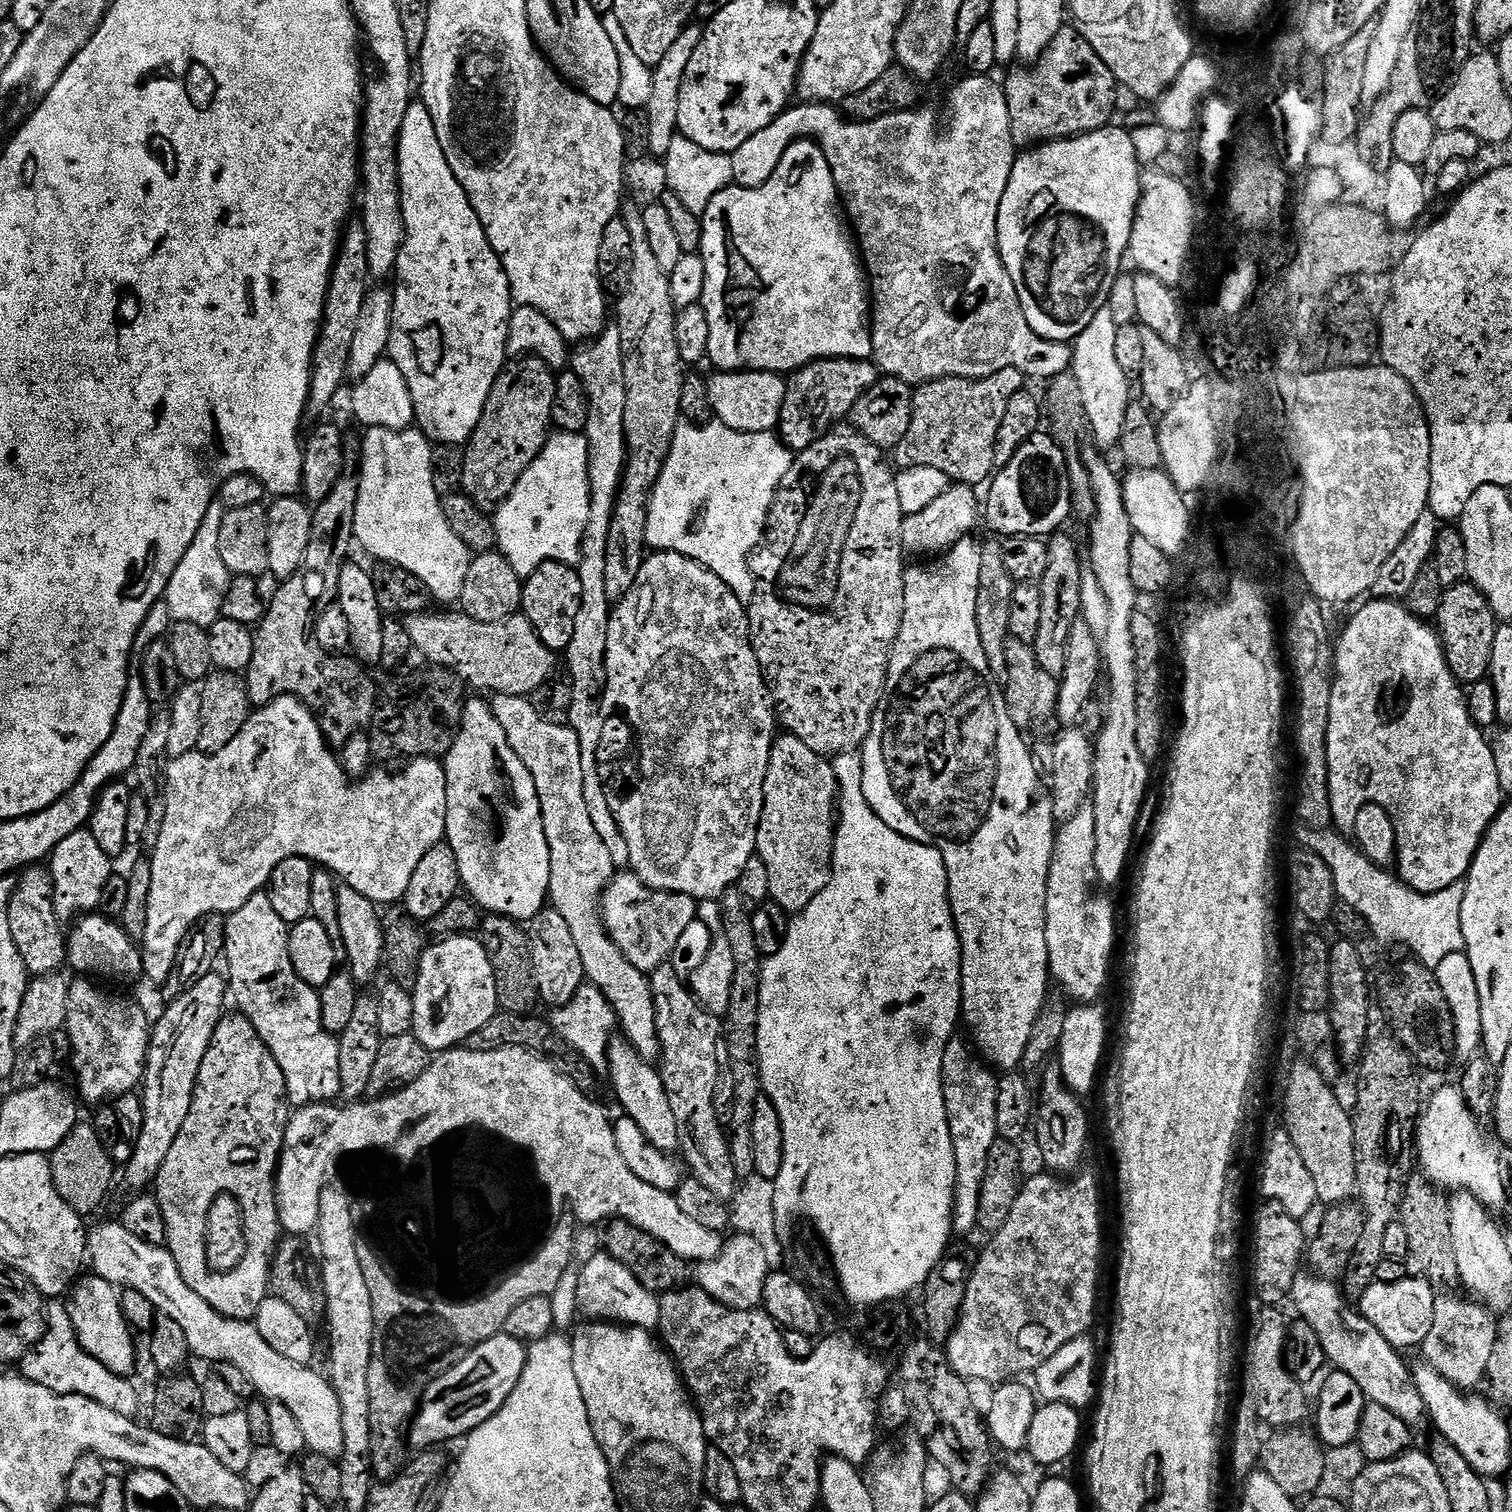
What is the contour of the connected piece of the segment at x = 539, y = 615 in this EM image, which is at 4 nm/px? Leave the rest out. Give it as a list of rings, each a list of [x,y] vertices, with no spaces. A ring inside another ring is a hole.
[[[546,561],[523,581],[524,593],[520,603],[522,614],[546,642],[553,654],[567,653],[570,638],[574,638],[574,618],[578,618],[578,606],[582,606],[582,582],[579,571],[573,565]]]

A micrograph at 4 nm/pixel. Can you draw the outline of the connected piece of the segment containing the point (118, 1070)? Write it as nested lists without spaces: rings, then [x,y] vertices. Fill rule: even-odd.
[[[76,978],[69,983],[66,1033],[72,1043],[72,1068],[80,1087],[79,1099],[100,1104],[135,1093],[141,1087],[153,1025],[150,1020],[148,1024],[142,1005],[124,996],[111,996],[92,984],[95,983],[88,978]]]

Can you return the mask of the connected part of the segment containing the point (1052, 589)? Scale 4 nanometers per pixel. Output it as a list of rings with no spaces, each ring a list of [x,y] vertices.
[[[1056,534],[1048,540],[1050,563],[1046,574],[1039,580],[1042,594],[1042,619],[1038,625],[1038,638],[1031,644],[1040,670],[1059,678],[1066,670],[1066,646],[1070,642],[1070,630],[1081,619],[1080,595],[1085,565],[1080,565],[1080,548],[1072,536]]]

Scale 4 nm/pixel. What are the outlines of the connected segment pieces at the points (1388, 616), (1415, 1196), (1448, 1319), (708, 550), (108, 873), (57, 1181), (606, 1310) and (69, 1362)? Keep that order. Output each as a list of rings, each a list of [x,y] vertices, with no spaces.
[[[1375,598],[1364,603],[1334,640],[1328,727],[1332,822],[1341,833],[1348,834],[1355,829],[1358,810],[1364,804],[1382,806],[1396,831],[1394,868],[1400,871],[1399,881],[1422,895],[1433,895],[1467,877],[1506,793],[1498,782],[1489,737],[1484,737],[1487,735],[1470,718],[1465,689],[1448,669],[1435,627],[1423,624],[1403,608],[1403,603]]]
[[[1423,1175],[1409,1176],[1398,1213],[1398,1222],[1406,1229],[1406,1239],[1410,1241],[1406,1261],[1409,1277],[1429,1280],[1433,1286],[1460,1284],[1458,1258],[1454,1258],[1454,1237],[1450,1235],[1451,1221],[1449,1197],[1429,1184]]]
[[[1437,1295],[1434,1326],[1430,1326],[1430,1334],[1422,1345],[1423,1359],[1454,1387],[1476,1390],[1479,1384],[1481,1387],[1486,1365],[1490,1363],[1490,1353],[1494,1351],[1497,1321],[1484,1305],[1460,1296]]]
[[[682,422],[676,428],[668,460],[656,489],[652,491],[652,501],[648,503],[648,548],[658,552],[677,552],[698,562],[703,568],[718,574],[718,578],[730,586],[732,593],[745,606],[751,604],[756,580],[752,577],[750,557],[763,541],[772,503],[793,459],[794,454],[784,441],[772,432],[735,432],[719,422],[703,426]]]
[[[81,830],[70,834],[70,838],[66,838],[52,851],[50,857],[50,871],[52,874],[52,889],[54,890],[54,906],[58,918],[62,922],[72,922],[77,918],[92,914],[100,907],[100,899],[102,898],[102,890],[106,890],[106,882],[114,875],[112,868],[113,861],[108,857],[102,847],[98,846],[98,842],[94,840],[94,834],[88,830]]]
[[[84,1122],[75,1124],[68,1137],[51,1152],[50,1159],[54,1186],[58,1194],[62,1194],[64,1201],[80,1213],[81,1217],[88,1218],[91,1212],[96,1212],[103,1206],[104,1199],[112,1188],[114,1165],[109,1145],[93,1125],[91,1128]]]
[[[597,1251],[597,1256],[592,1256],[588,1261],[583,1261],[578,1278],[578,1306],[589,1321],[592,1322],[611,1322],[614,1324],[623,1324],[629,1328],[647,1328],[649,1330],[659,1329],[660,1326],[660,1296],[655,1292],[646,1290],[622,1262],[618,1262],[607,1252]]]
[[[52,1298],[46,1304],[46,1323],[44,1336],[36,1343],[35,1348],[22,1361],[22,1375],[25,1380],[38,1386],[46,1386],[46,1390],[57,1392],[60,1396],[81,1396],[90,1398],[106,1410],[114,1410],[114,1414],[135,1417],[140,1408],[140,1396],[131,1383],[131,1379],[114,1374],[98,1362],[76,1337],[74,1326],[70,1322],[67,1303]]]

